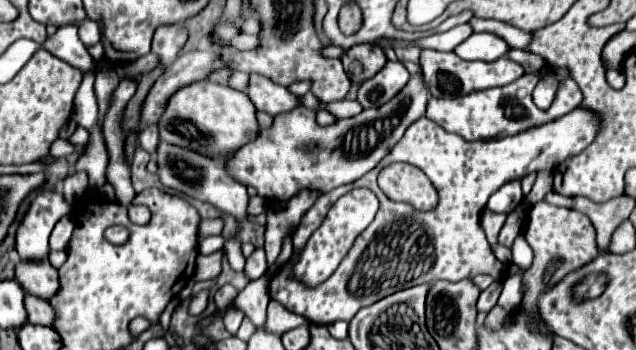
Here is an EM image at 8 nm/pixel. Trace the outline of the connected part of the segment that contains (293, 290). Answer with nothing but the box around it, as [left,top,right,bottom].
[269,109,599,325]

